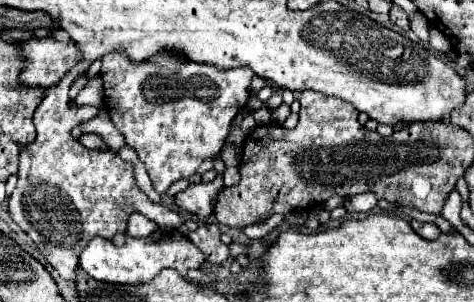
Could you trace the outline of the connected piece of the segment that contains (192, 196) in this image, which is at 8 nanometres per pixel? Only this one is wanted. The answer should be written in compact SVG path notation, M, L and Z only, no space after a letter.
M216 175L212 183L198 183L198 185L188 185L182 193L176 195L176 203L180 209L194 213L198 217L212 217L214 215L214 199L216 195L224 189L222 175Z

